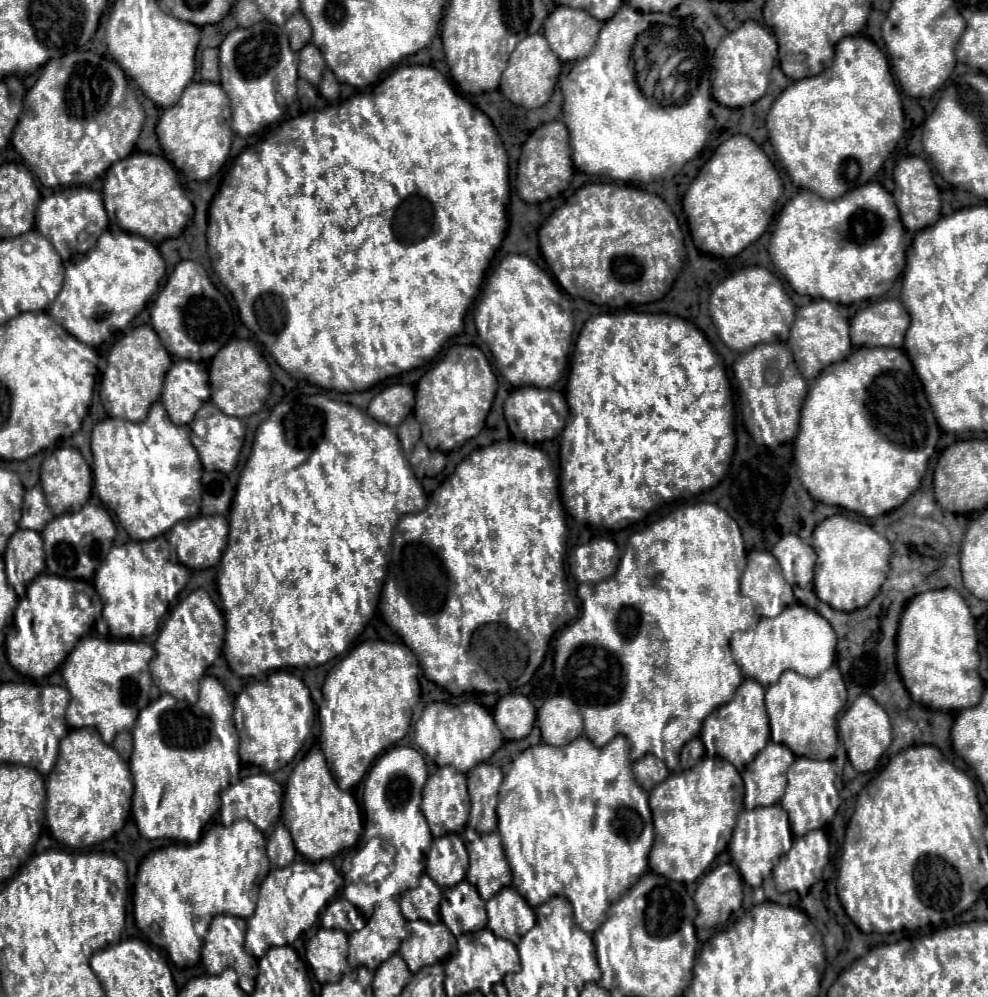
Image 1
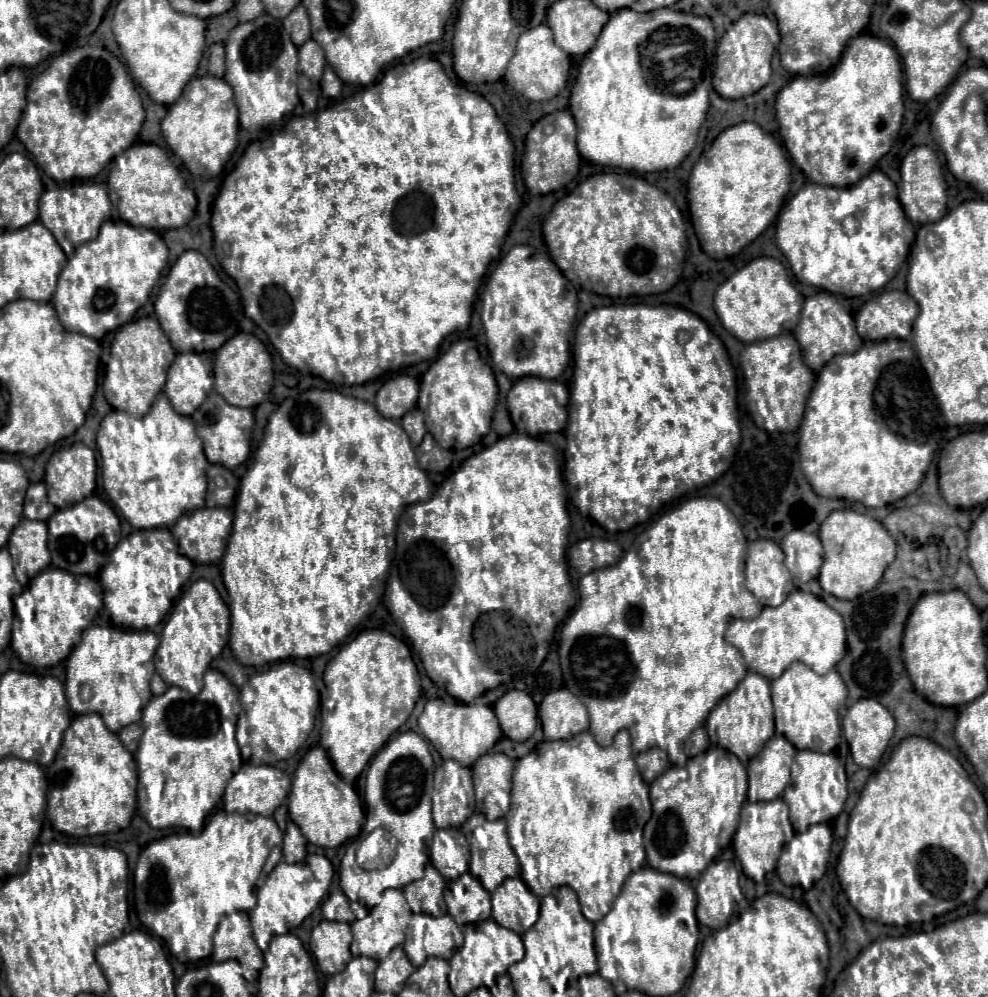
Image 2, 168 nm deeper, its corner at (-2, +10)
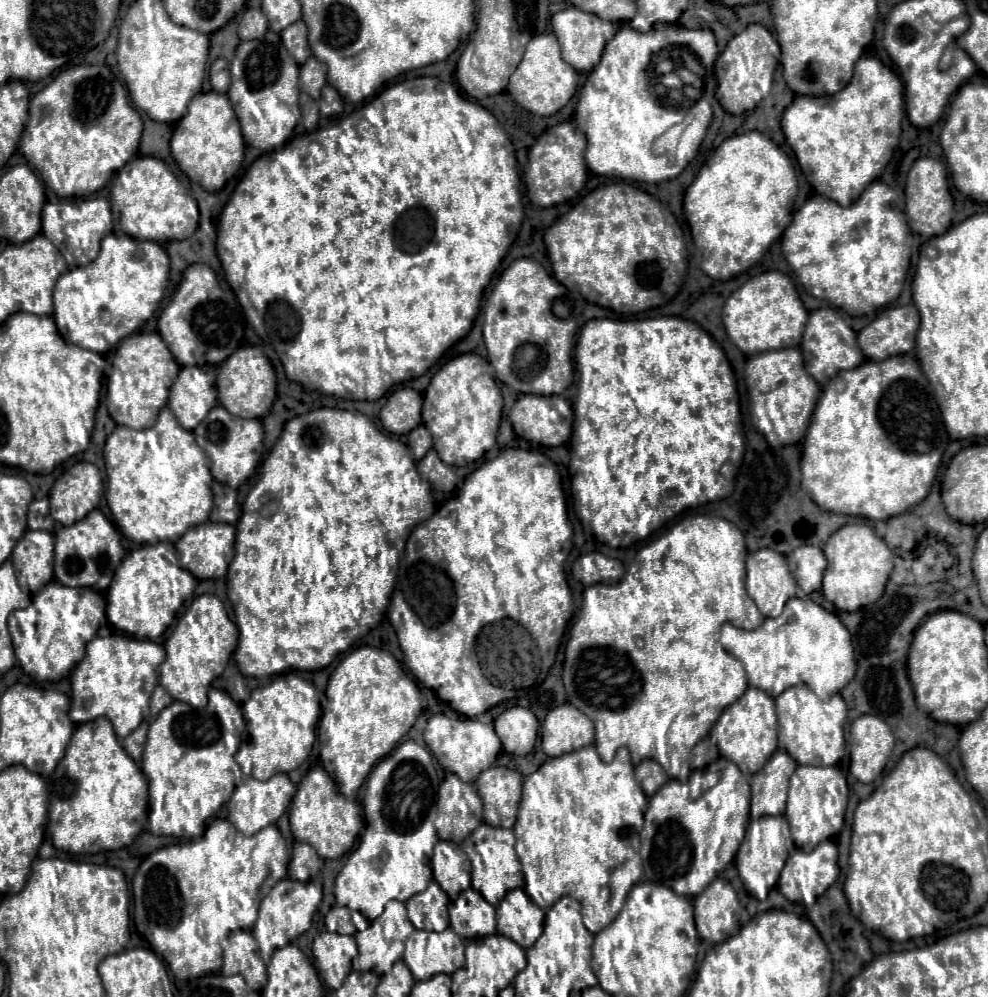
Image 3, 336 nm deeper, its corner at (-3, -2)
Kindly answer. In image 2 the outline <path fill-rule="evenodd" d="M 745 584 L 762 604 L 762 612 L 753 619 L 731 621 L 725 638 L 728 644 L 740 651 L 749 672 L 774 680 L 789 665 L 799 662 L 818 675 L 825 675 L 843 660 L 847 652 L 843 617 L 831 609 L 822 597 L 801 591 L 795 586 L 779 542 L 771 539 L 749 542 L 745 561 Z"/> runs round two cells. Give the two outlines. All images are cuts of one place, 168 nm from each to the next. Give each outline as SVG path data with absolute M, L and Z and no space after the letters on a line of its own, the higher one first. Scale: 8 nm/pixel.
M777 541L749 542L745 561L745 584L762 606L778 607L795 591L794 578L785 564L785 554Z
M797 587L778 607L763 606L762 612L753 619L731 621L725 638L728 644L740 651L749 672L769 680L780 677L794 662L804 663L818 675L825 675L843 660L847 652L843 617L831 609L822 597Z

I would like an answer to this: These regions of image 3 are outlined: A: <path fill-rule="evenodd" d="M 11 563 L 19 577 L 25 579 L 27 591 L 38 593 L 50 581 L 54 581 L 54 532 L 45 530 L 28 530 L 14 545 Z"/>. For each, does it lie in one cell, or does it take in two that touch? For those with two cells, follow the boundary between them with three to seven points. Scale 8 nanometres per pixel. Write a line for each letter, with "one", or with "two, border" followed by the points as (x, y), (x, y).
A: one

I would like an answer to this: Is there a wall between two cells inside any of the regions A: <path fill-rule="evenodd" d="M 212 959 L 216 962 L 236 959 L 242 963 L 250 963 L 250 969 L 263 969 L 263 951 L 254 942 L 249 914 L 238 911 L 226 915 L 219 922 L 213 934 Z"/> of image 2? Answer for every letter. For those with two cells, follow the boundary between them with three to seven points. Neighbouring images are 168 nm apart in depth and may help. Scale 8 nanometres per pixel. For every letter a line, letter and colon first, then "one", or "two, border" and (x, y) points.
A: one

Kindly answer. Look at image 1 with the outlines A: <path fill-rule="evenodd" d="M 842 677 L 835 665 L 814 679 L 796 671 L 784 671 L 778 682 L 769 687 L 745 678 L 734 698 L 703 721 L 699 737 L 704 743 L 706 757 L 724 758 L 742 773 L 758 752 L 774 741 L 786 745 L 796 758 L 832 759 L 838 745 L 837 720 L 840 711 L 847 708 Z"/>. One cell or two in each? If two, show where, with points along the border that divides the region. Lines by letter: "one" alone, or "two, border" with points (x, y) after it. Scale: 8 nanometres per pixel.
A: two, border (765, 687), (764, 705), (768, 718), (770, 740)

